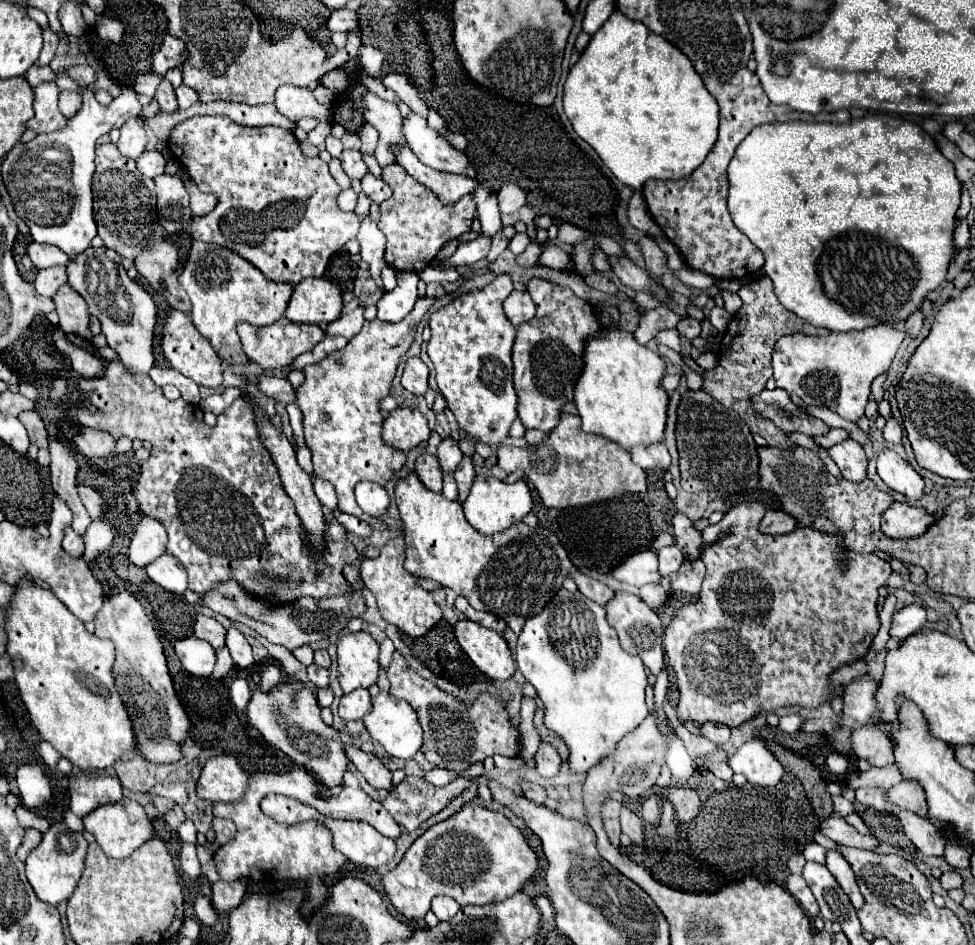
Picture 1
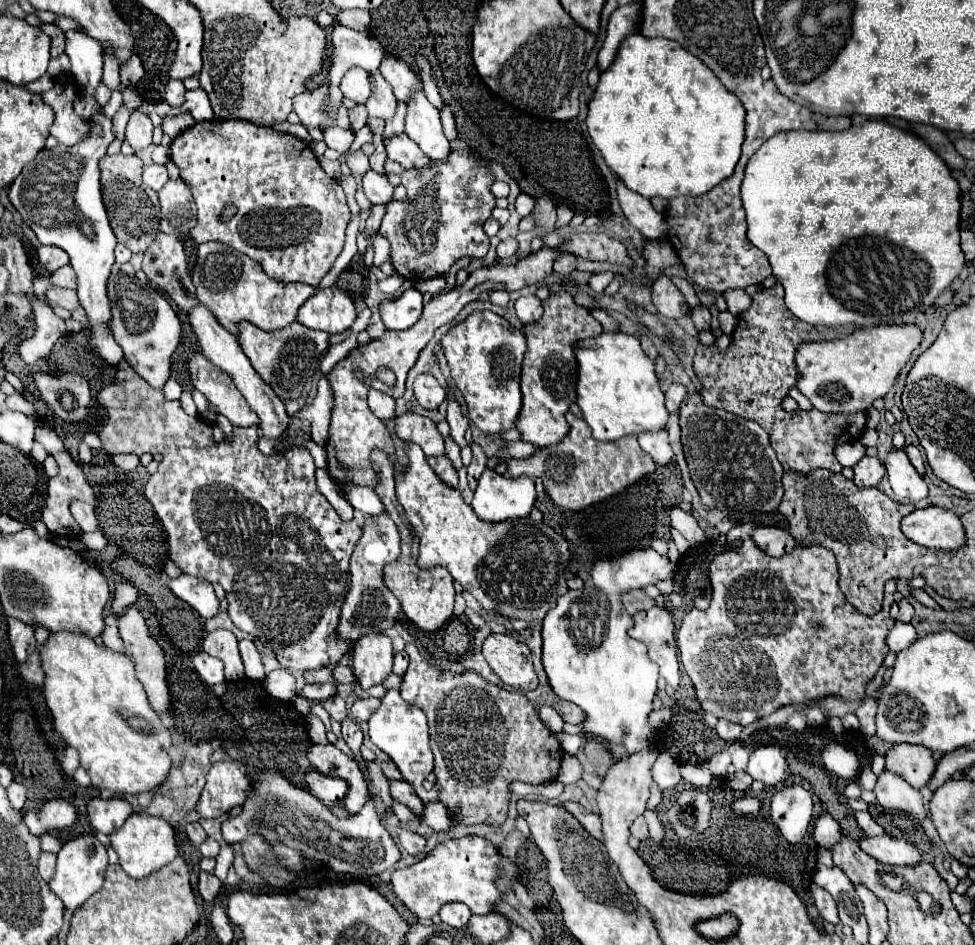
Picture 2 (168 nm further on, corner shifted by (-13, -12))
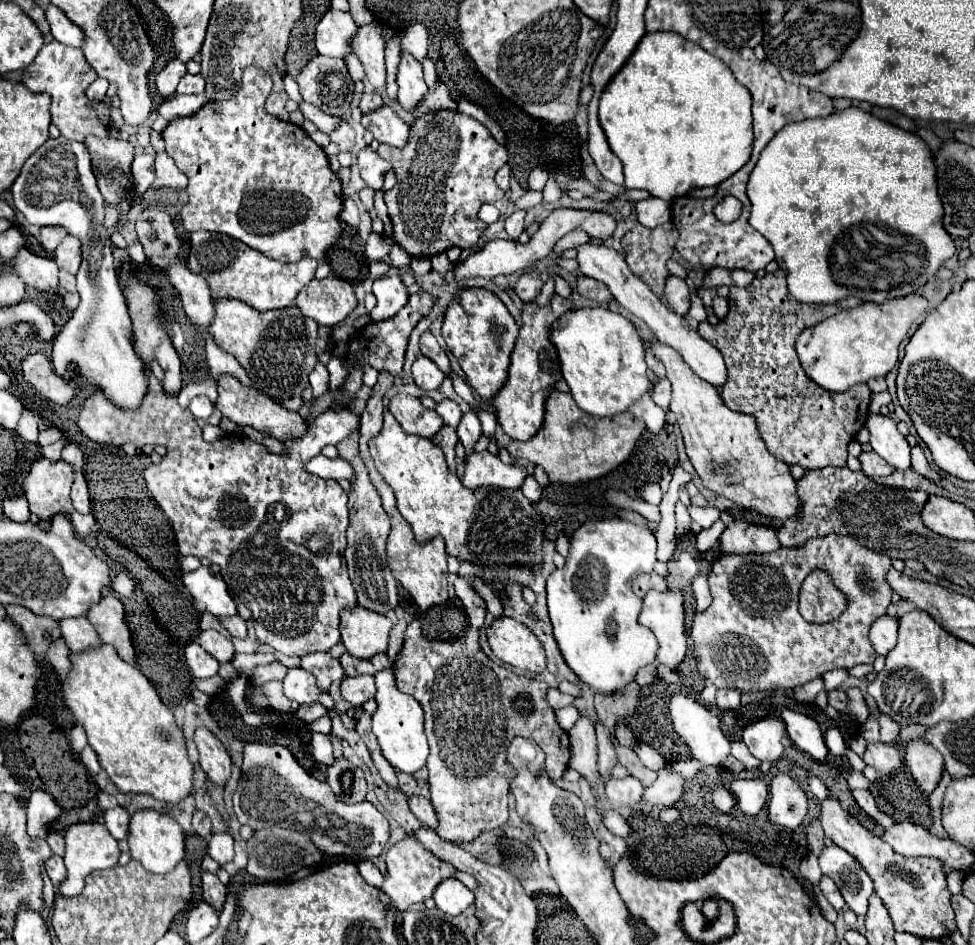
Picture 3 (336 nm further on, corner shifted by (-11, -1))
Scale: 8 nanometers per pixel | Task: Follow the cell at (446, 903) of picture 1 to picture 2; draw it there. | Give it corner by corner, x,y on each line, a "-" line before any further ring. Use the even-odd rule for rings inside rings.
448,903
440,909
440,919
444,923
448,923
450,927
458,929
458,927
464,927
470,919
470,909
464,905
464,903

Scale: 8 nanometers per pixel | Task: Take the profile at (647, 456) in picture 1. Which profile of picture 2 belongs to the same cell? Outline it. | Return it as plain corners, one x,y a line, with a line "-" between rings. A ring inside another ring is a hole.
666,429
640,433
638,443
642,445
642,449
646,449
646,453
650,453
650,457
654,459
656,465
670,465
672,463
674,453
672,453
672,447
668,443
668,431

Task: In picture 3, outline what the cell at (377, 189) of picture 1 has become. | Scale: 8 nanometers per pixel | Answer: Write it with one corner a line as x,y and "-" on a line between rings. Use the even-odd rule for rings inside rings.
370,146
358,152
358,168
360,176
372,190
380,190
384,182
384,174
392,168
386,160
382,160

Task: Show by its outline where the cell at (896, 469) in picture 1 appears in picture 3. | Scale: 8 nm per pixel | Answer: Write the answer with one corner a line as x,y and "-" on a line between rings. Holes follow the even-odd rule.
870,414
866,426
870,430
870,444
878,456
882,456
898,472
906,472
912,468
910,444
898,432
894,420

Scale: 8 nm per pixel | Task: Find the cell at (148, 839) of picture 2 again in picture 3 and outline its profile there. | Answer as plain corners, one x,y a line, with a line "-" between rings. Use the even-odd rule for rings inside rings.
152,808
138,810
130,818
128,828
128,846
132,860
140,862
148,872
152,874
166,874
170,872
182,858
184,858
184,832
176,820
172,820
168,814
156,812

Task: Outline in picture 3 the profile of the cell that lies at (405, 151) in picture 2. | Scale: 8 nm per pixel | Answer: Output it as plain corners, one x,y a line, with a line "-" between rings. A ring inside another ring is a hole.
382,106
374,110
372,114
362,116
362,126
374,134
374,140
380,144
388,144
394,148
402,148
408,144
410,126
390,108

